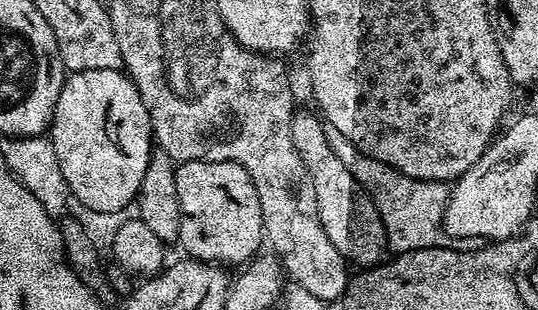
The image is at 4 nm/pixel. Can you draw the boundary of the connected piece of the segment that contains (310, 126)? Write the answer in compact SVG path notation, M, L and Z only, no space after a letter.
M310 108L295 109L292 116L292 148L296 148L304 168L308 168L308 176L312 176L312 188L316 188L316 212L320 216L320 228L324 228L328 240L332 240L336 252L340 252L340 256L346 259L347 263L354 265L355 262L358 268L373 268L383 261L382 253L387 253L388 250L384 220L380 220L380 212L370 199L367 187L358 182L356 176L344 164L344 160L340 160L340 156L332 152L328 136L324 136L326 125L323 119L313 109L306 109Z

